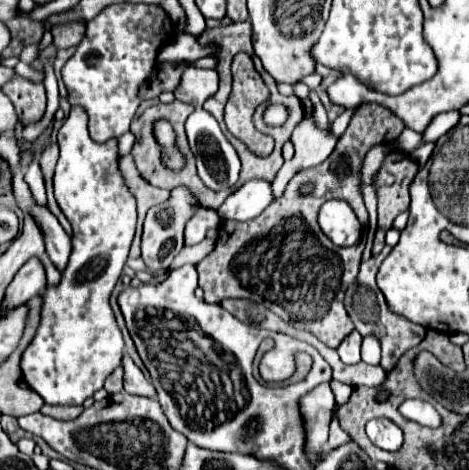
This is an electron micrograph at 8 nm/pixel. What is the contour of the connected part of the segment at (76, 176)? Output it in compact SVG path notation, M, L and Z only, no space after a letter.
M72 107L68 119L58 131L58 145L60 159L54 173L54 195L62 213L72 225L74 251L70 255L68 267L62 273L60 285L48 287L42 293L42 321L34 341L22 355L22 375L30 389L34 389L48 405L82 405L88 397L102 389L106 377L122 363L124 339L108 299L122 275L122 267L128 259L128 251L136 233L136 199L118 169L118 139L110 139L106 143L92 141L88 135L88 113L82 107Z

